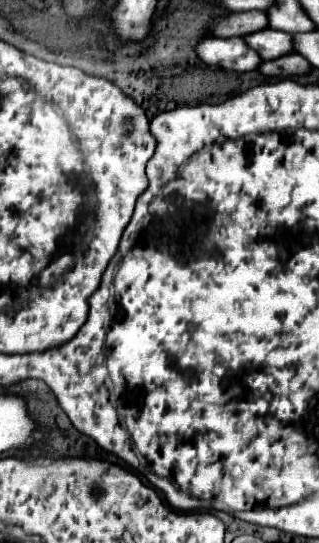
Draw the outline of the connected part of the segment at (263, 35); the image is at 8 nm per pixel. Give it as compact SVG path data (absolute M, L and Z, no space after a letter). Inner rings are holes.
M265 28L245 36L245 42L265 58L281 58L281 54L293 54L293 36L287 32L277 32L273 28Z

